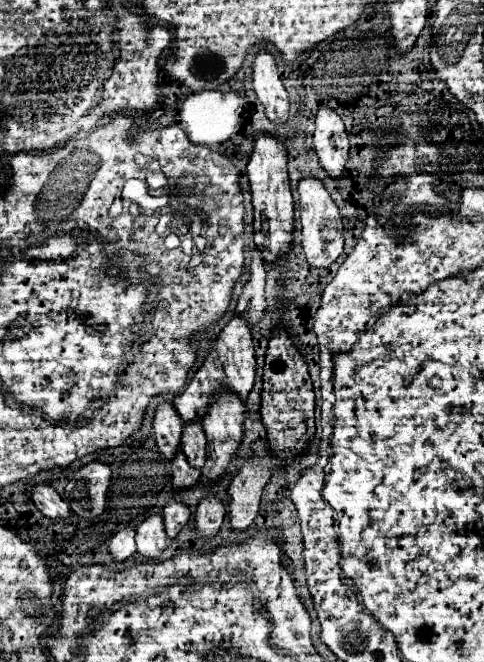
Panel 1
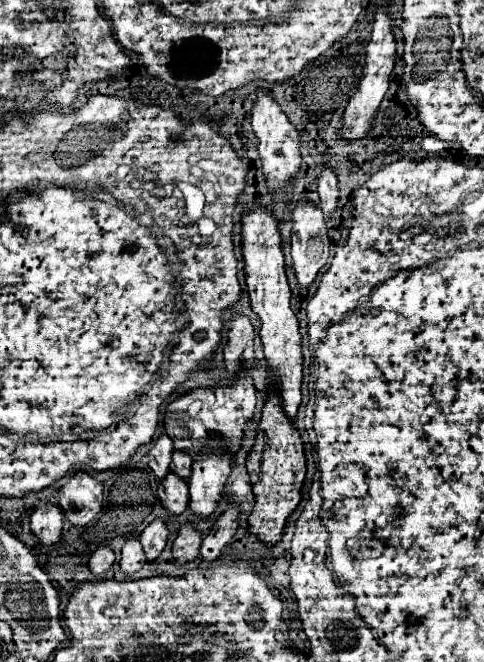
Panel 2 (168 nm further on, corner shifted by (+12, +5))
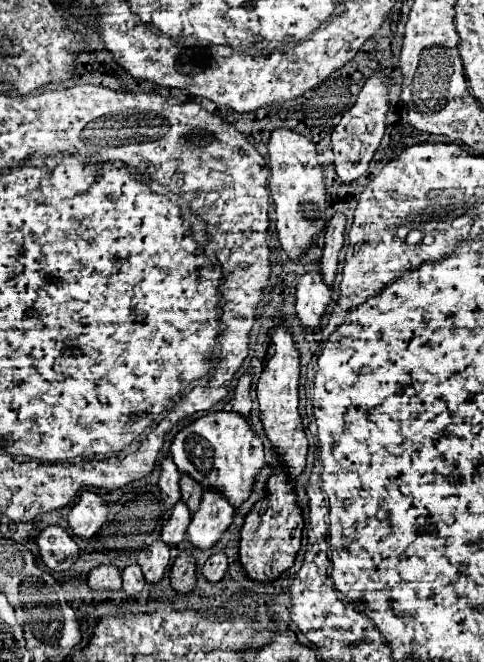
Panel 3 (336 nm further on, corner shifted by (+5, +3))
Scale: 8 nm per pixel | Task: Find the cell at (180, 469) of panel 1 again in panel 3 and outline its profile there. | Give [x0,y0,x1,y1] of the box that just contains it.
[161,501,191,545]

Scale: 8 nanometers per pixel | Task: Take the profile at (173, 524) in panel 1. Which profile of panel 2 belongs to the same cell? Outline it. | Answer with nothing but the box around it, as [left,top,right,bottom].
[140,519,168,561]

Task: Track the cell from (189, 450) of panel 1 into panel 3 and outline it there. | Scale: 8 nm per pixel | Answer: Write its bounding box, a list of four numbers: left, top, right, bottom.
[181,477,203,513]

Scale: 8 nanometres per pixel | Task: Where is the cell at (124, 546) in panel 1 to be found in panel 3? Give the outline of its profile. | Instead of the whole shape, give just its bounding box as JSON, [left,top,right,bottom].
[87,565,121,591]

